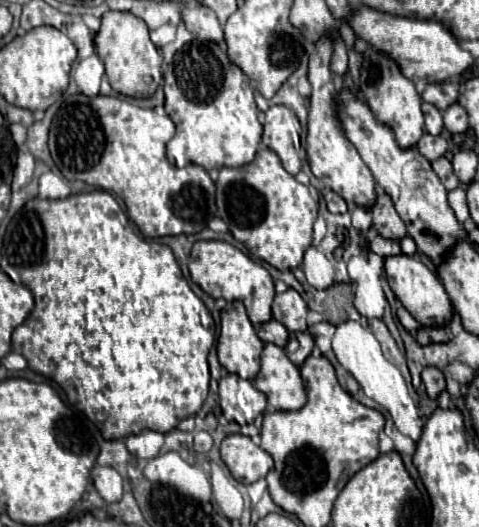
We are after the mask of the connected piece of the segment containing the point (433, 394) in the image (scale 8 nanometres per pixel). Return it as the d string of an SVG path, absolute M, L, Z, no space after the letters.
M425 367L421 373L421 379L427 387L427 395L431 399L437 399L437 395L445 389L445 375L437 367Z

